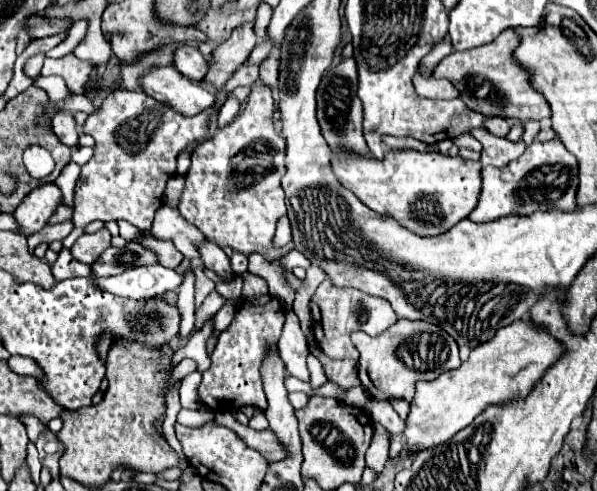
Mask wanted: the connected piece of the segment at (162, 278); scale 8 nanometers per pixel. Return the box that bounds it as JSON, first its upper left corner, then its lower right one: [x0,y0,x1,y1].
[92,265,184,299]

